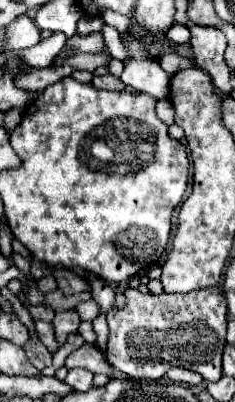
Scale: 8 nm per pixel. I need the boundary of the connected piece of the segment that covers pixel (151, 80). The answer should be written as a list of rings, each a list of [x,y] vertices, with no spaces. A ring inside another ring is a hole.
[[[128,34],[128,38],[124,40],[124,46],[130,52],[130,58],[124,62],[126,68],[120,80],[126,86],[132,86],[138,92],[144,92],[156,100],[168,100],[170,74],[164,72],[158,62],[148,58],[150,56],[148,50],[132,34]]]

